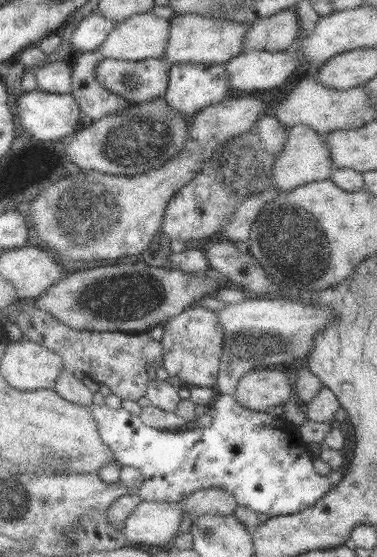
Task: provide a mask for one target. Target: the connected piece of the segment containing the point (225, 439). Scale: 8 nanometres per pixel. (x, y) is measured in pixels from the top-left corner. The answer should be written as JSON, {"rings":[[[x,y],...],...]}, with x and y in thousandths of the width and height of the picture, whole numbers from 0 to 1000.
{"rings":[[[576,706],[554,731],[562,756],[552,767],[454,777],[379,761],[363,745],[332,734],[284,731],[279,725],[231,729],[236,743],[263,772],[263,786],[294,808],[300,826],[329,837],[358,838],[379,865],[361,880],[371,898],[469,901],[523,882],[554,874],[586,874],[613,885],[629,907],[650,908],[676,921],[703,921],[714,930],[780,923],[828,908],[865,889],[878,873],[867,856],[851,856],[825,837],[833,820],[820,817],[814,795],[804,795],[790,767],[756,752],[706,745],[700,740],[660,738],[629,724],[615,709]]]}

